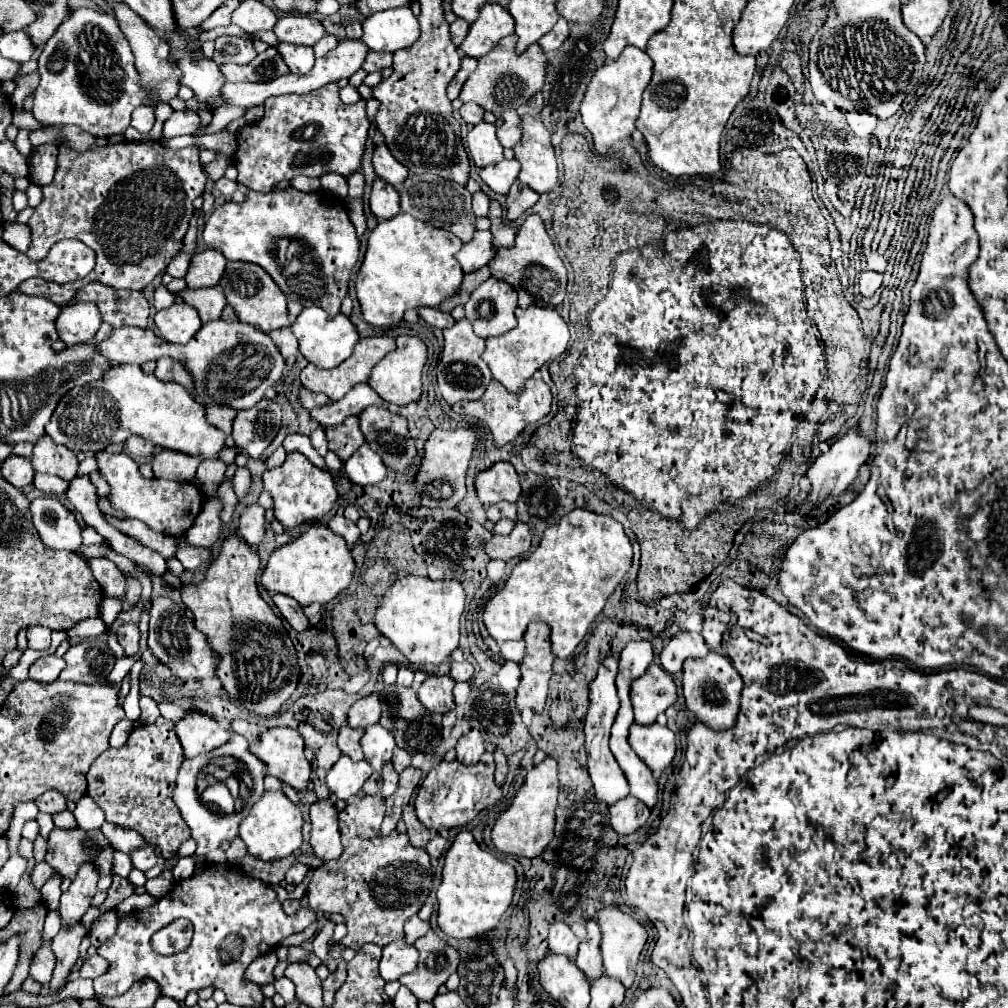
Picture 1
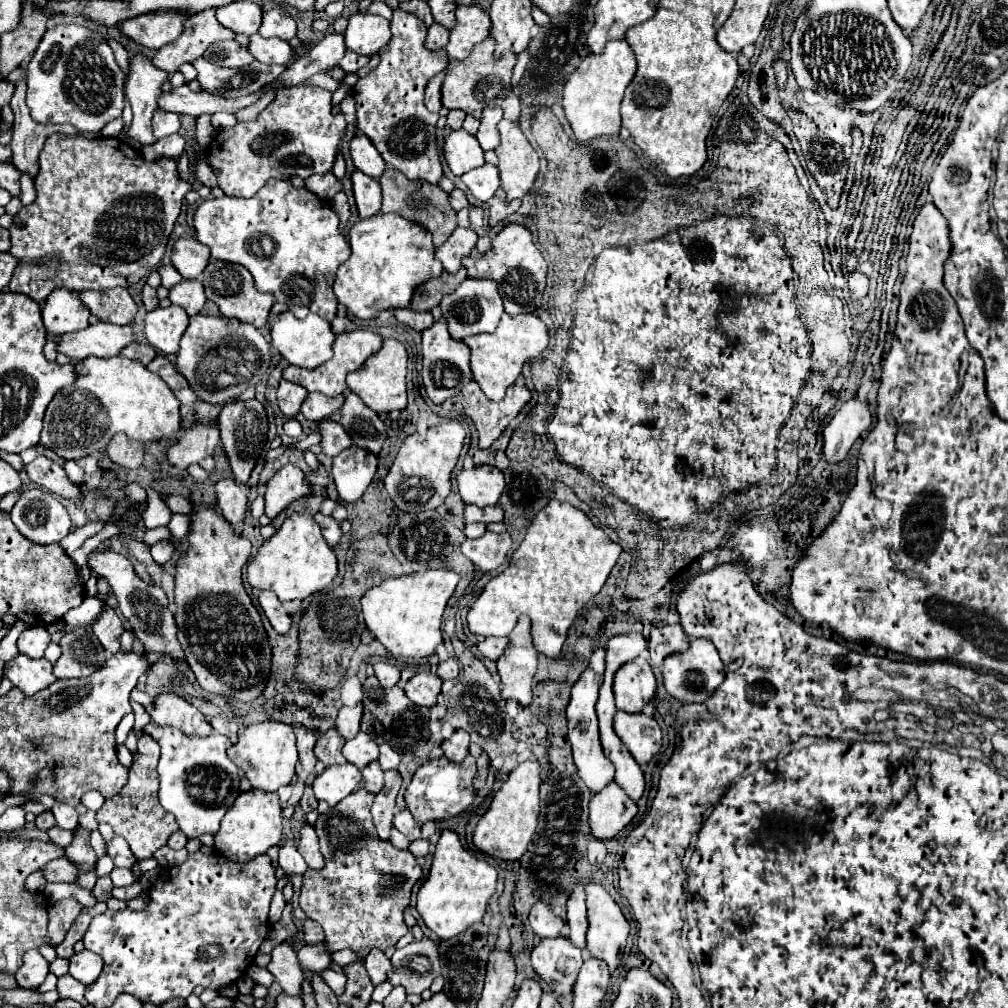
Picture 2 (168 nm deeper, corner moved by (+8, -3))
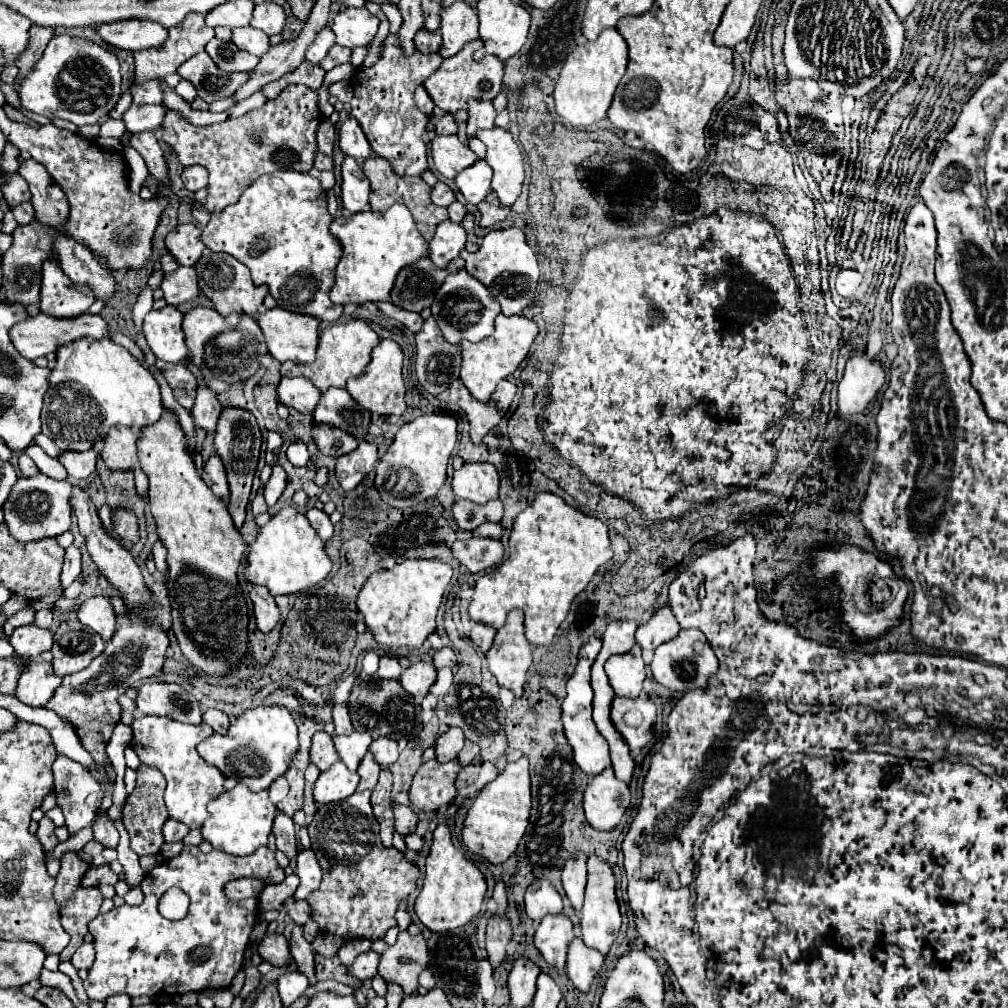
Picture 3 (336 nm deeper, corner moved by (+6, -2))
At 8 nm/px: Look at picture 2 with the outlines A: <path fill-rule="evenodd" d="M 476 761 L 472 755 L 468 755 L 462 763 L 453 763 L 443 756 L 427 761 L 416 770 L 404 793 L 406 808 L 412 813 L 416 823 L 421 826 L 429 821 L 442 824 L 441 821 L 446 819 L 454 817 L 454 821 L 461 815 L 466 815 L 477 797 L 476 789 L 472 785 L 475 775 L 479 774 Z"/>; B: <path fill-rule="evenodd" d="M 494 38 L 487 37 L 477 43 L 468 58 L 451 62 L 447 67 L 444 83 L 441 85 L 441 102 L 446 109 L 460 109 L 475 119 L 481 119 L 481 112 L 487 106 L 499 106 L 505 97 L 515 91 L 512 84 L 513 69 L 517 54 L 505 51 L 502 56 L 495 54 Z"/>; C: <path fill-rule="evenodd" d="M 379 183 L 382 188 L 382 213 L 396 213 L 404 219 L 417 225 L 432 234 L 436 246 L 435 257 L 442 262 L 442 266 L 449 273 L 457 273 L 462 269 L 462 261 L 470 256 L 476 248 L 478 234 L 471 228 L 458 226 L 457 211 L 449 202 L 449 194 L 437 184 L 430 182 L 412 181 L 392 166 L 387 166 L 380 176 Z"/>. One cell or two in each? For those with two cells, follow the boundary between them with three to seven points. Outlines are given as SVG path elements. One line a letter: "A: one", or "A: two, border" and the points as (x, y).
A: one
B: one
C: two, border (458, 227), (442, 244), (436, 247)

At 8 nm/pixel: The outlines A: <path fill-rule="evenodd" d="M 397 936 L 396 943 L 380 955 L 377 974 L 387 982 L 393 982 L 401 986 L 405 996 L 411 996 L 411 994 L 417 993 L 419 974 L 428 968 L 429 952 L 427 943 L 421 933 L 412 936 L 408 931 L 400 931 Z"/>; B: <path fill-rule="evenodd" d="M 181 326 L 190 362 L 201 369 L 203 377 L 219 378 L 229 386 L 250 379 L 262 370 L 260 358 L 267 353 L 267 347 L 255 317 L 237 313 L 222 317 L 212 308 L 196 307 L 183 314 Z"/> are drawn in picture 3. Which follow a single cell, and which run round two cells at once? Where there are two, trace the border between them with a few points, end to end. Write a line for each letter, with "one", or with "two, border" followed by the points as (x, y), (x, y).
A: one
B: one

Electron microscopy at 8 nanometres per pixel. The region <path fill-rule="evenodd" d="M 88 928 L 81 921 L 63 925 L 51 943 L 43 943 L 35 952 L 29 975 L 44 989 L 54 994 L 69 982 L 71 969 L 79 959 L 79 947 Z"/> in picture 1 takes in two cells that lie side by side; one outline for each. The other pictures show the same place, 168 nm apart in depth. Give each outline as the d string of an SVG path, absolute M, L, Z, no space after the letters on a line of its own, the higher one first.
M76 921L75 924L63 925L58 935L49 943L56 959L54 973L47 988L50 994L56 993L69 982L71 969L79 959L80 944L87 934L88 928L81 921Z
M43 943L32 958L29 975L32 976L36 982L40 982L44 989L47 989L49 982L51 982L55 965L56 959L52 949L50 949L49 943Z

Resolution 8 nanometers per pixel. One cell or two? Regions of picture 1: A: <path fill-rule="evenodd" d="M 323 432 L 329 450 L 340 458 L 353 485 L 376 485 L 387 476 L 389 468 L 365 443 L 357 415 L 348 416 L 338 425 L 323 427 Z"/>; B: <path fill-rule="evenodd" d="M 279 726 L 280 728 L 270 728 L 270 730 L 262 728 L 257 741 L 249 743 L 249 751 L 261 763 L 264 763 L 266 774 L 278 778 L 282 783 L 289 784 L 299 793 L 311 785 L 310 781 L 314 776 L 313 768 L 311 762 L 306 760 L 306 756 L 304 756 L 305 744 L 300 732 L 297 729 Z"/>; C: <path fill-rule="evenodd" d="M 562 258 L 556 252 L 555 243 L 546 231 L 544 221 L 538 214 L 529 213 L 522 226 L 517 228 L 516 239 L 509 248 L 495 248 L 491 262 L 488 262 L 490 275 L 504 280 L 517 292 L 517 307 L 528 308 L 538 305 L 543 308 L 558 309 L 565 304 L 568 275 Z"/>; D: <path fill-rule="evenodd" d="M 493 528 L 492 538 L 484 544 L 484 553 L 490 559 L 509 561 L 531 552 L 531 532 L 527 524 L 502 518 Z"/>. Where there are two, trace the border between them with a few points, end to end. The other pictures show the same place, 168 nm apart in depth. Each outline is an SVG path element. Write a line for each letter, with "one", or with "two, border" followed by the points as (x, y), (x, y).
A: two, border (364, 443), (353, 452), (342, 462)
B: one
C: one
D: two, border (517, 522), (506, 534), (493, 533)

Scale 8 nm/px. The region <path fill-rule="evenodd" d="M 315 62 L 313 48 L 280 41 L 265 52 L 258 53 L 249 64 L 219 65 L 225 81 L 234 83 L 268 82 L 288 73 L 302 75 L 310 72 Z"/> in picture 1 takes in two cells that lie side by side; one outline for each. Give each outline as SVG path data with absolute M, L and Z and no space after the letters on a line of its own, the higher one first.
M280 41L275 48L290 69L290 73L302 75L313 68L315 56L312 47Z
M270 46L265 52L258 53L249 64L237 65L226 63L219 65L221 75L225 81L234 83L268 82L276 77L290 73L280 53Z

